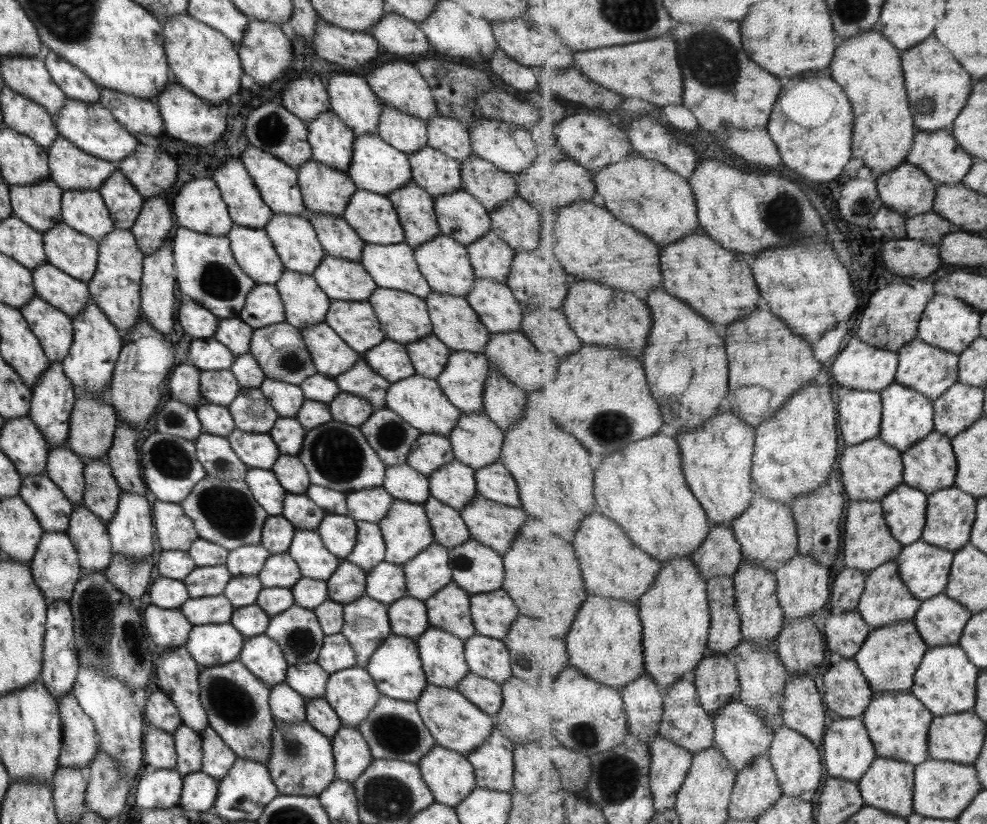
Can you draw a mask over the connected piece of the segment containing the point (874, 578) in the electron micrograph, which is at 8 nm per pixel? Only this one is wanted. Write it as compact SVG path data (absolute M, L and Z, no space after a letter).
M897 561L882 564L867 576L866 587L857 609L864 615L865 622L868 622L872 629L883 628L897 622L914 620L923 605L923 601L917 598L909 590L905 581L901 579L900 566Z

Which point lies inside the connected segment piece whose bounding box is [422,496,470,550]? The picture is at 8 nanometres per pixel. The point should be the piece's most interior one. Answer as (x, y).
(447, 527)

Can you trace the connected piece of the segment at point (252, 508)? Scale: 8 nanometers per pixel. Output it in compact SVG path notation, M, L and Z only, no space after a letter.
M206 475L178 505L183 509L183 514L191 519L200 539L228 551L239 546L260 544L261 529L268 514L253 500L244 479L217 480Z

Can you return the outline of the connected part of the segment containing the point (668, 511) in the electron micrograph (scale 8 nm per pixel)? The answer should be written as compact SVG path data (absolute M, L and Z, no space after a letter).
M661 432L657 433L650 438L629 444L621 452L603 458L603 466L599 466L596 474L595 495L597 510L613 518L629 534L629 538L633 538L637 546L663 563L689 558L704 544L711 529L712 523L708 518L708 511L688 485L680 443L673 434L665 436Z

